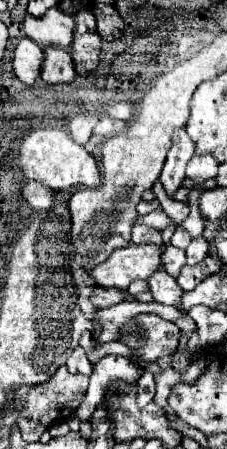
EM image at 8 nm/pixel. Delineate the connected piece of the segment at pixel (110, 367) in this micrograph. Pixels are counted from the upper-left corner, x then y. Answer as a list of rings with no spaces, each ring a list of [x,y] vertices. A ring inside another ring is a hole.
[[[105,356],[93,368],[95,370],[91,374],[91,382],[89,382],[85,400],[81,402],[81,406],[75,412],[79,416],[79,420],[89,420],[91,410],[103,400],[105,388],[111,382],[115,382],[119,378],[123,378],[127,382],[137,382],[145,374],[145,370],[141,366],[137,366],[135,362],[121,358],[121,356]]]

